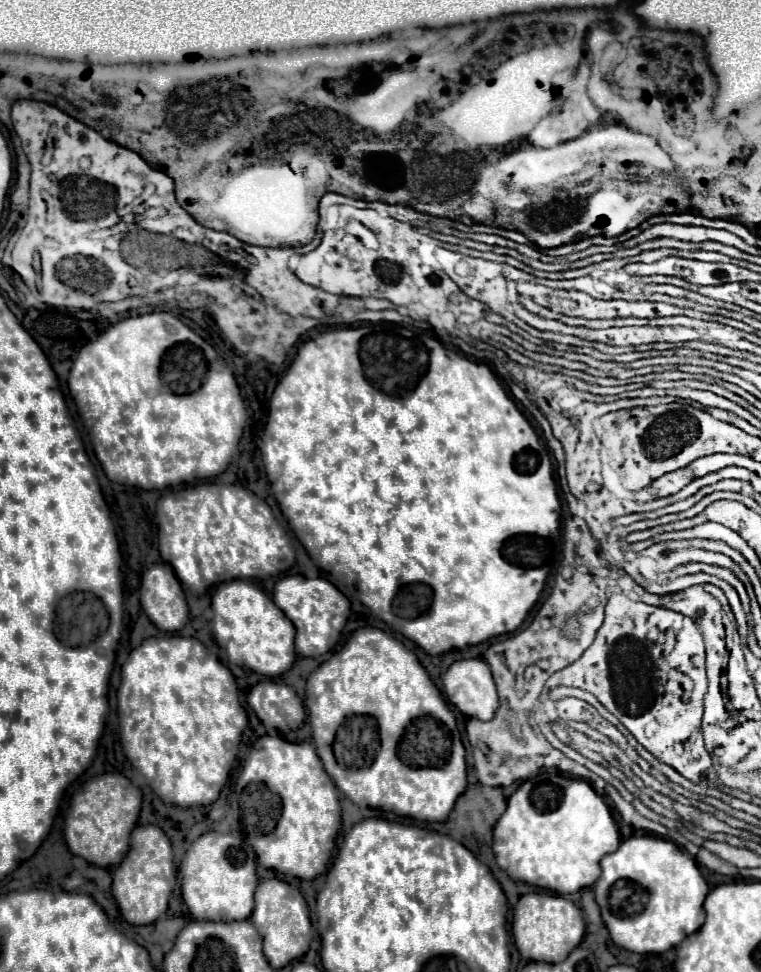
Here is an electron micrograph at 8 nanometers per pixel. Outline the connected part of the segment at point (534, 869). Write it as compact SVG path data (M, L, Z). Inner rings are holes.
M544 772L544 774L540 774L540 776L534 778L534 780L522 782L520 788L510 796L506 812L500 816L500 820L498 820L496 826L494 826L494 846L492 846L492 850L494 850L494 854L496 854L498 866L500 866L512 880L520 880L520 882L526 882L526 884L532 884L532 886L548 888L548 890L552 890L552 892L558 895L568 895L574 894L574 892L578 892L578 890L582 890L582 888L592 886L592 884L598 880L598 876L600 876L600 860L602 860L602 856L606 856L606 854L618 850L618 846L620 846L619 829L615 821L612 820L609 807L606 806L604 800L592 790L592 786L590 786L588 782L584 782L584 780L568 780L568 778L562 778L562 774L558 774L558 772Z

